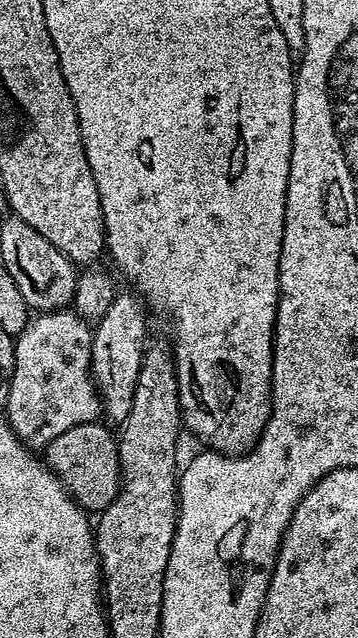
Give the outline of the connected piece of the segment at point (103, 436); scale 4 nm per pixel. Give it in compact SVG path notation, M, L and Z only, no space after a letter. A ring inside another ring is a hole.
M94 420L79 424L75 428L67 428L67 432L63 432L63 436L55 436L55 440L51 440L43 450L45 465L56 474L58 480L64 484L65 491L69 493L70 498L85 512L105 510L121 490L121 460L117 450L119 442L114 431L112 434L107 427L100 426L99 423L100 421Z

